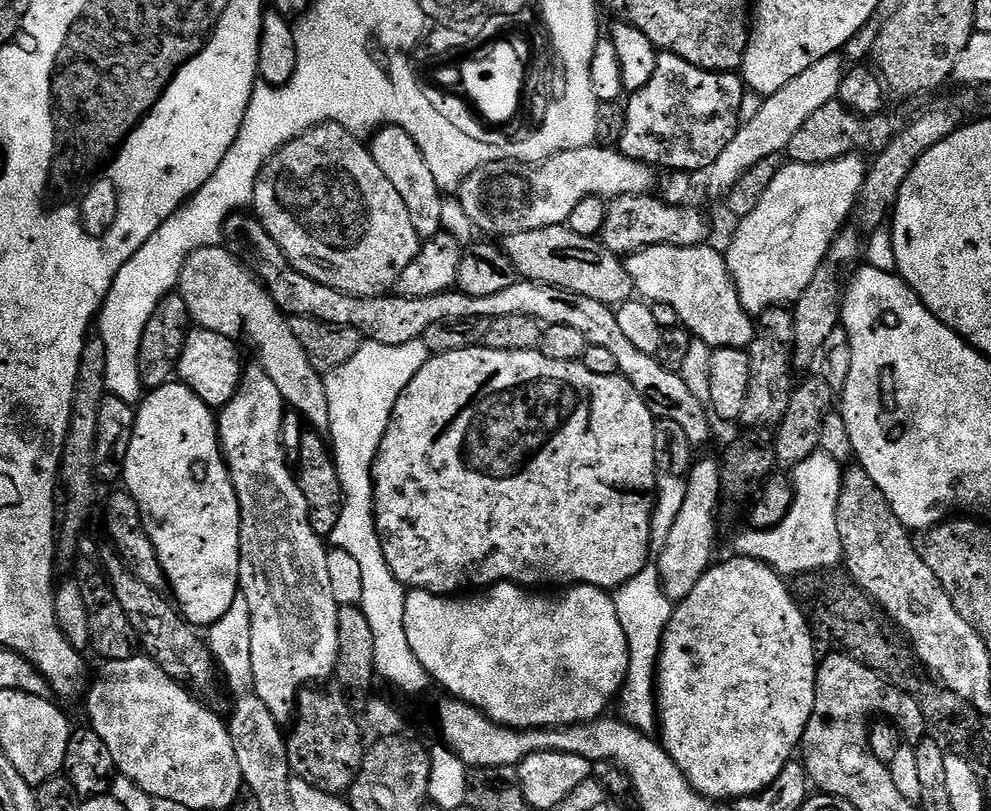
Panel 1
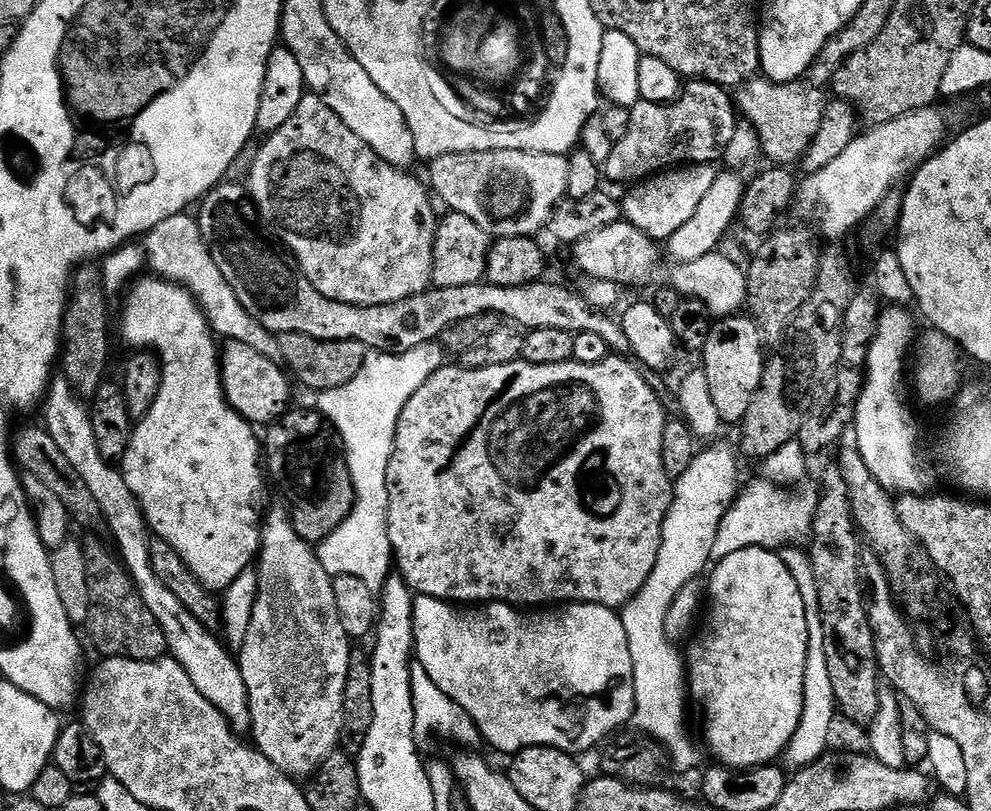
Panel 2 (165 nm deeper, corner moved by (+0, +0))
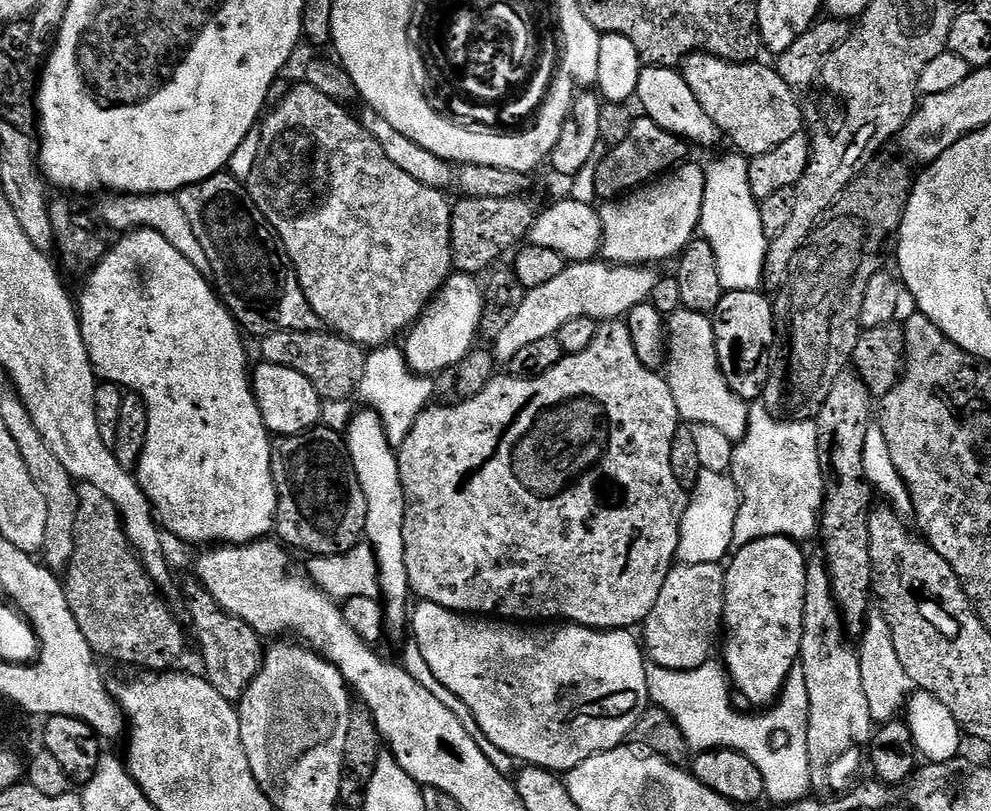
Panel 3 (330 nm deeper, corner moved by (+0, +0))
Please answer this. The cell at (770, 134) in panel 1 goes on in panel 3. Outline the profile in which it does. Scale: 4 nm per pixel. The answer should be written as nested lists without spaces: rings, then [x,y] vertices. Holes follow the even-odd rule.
[[[581,260],[569,263],[551,282],[546,282],[546,286],[529,288],[524,293],[522,306],[514,314],[513,320],[506,325],[506,330],[498,334],[494,341],[494,356],[497,361],[506,362],[522,350],[522,346],[530,346],[530,342],[539,342],[541,338],[550,338],[566,326],[566,322],[571,322],[573,318],[590,318],[597,322],[607,322],[609,320],[619,320],[627,317],[628,312],[634,310],[639,304],[649,303],[652,291],[658,279],[657,273],[648,266],[633,266],[631,264],[617,264],[615,266],[595,260]]]

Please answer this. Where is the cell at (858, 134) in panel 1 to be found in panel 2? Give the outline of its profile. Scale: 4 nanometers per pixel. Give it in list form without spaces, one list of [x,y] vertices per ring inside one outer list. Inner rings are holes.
[[[767,78],[749,80],[743,88],[735,93],[734,103],[739,115],[753,124],[760,139],[761,153],[769,156],[771,163],[776,166],[792,166],[803,161],[804,153],[814,142],[814,134],[818,134],[818,126],[822,126],[822,114],[826,103],[826,92],[823,88],[816,88],[807,82],[793,82],[791,84],[775,84]]]

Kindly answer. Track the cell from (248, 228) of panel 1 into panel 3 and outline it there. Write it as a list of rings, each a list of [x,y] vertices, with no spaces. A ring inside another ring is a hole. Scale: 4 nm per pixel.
[[[217,174],[200,184],[191,184],[180,189],[178,199],[182,210],[186,210],[186,218],[190,218],[190,226],[194,226],[194,235],[198,237],[202,250],[206,250],[206,258],[210,258],[210,276],[216,291],[220,293],[221,300],[237,324],[249,337],[252,335],[256,336],[255,338],[263,338],[269,332],[282,330],[321,331],[322,322],[306,300],[290,254],[286,254],[286,246],[268,223],[262,210],[258,210],[254,198],[243,183],[232,175]]]

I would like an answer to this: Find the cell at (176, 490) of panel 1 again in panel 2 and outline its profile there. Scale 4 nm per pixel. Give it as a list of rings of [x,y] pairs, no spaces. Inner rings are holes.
[[[159,278],[144,279],[137,279],[127,289],[127,292],[129,292],[128,297],[124,300],[124,317],[120,320],[120,332],[124,335],[126,343],[133,344],[131,346],[133,349],[151,350],[160,357],[162,386],[158,390],[158,398],[154,398],[154,406],[150,406],[148,413],[132,429],[132,441],[122,461],[124,481],[126,486],[130,486],[134,498],[140,504],[140,509],[144,512],[144,521],[147,522],[151,535],[155,539],[165,540],[167,544],[174,546],[176,553],[183,558],[186,566],[190,566],[190,570],[196,575],[198,582],[206,591],[220,594],[230,586],[230,582],[234,582],[234,578],[238,578],[238,574],[249,571],[250,565],[257,559],[260,551],[260,525],[262,523],[262,509],[265,507],[263,500],[264,480],[266,484],[266,476],[262,471],[262,444],[261,441],[260,444],[256,441],[257,429],[247,420],[243,420],[228,405],[228,400],[224,396],[224,387],[220,381],[218,340],[196,299],[181,284],[171,284],[168,280]]]

